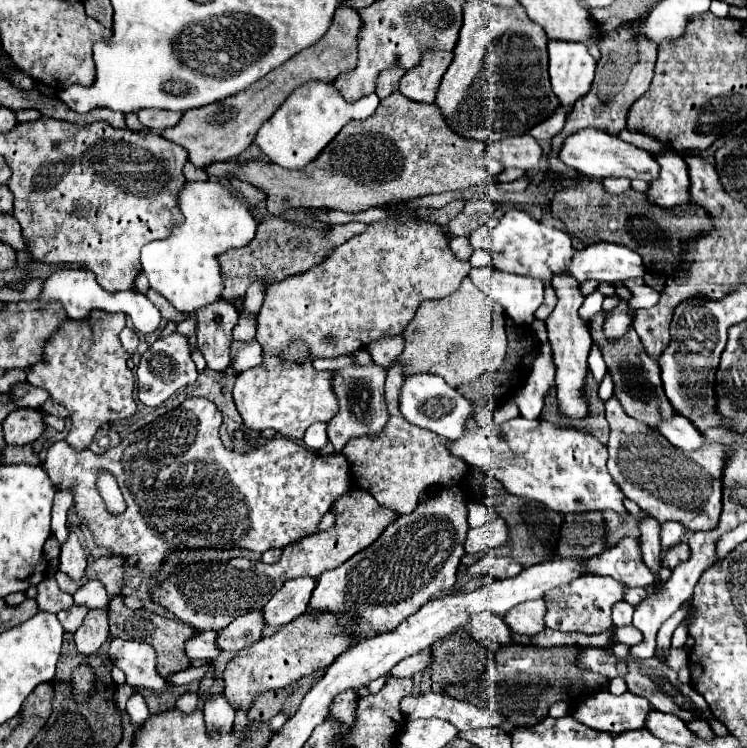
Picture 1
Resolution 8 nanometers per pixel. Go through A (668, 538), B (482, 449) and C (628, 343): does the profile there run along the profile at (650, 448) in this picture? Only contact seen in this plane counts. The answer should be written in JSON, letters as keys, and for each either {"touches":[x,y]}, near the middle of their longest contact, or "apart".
{"A":{"touches":[680,521]},"B":{"touches":[611,475]},"C":{"touches":[632,416]}}

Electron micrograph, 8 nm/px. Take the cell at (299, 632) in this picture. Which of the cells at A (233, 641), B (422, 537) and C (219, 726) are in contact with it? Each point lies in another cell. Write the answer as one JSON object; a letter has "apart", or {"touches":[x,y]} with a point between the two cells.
{"A":{"touches":[249,646]},"B":{"touches":[336,621]},"C":{"touches":[228,701]}}

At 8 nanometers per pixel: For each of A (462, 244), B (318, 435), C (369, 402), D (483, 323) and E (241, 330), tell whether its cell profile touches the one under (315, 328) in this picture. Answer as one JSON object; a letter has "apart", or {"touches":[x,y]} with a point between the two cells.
{"A":{"touches":[454,254]},"B":{"touches":[309,427]},"C":{"touches":[336,395]},"D":{"touches":[432,299]},"E":{"touches":[257,325]}}

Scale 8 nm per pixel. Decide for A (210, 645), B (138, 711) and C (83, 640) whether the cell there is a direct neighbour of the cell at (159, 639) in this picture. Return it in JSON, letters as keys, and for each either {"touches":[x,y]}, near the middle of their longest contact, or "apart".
{"A":{"touches":[186,644]},"B":"apart","C":{"touches":[108,621]}}

